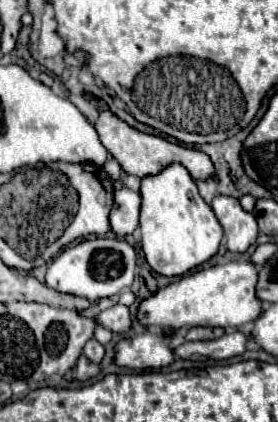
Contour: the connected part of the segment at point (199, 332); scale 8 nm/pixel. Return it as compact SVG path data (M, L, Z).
M193 327L187 331L187 341L199 341L199 339L217 339L223 335L223 329L219 327Z

